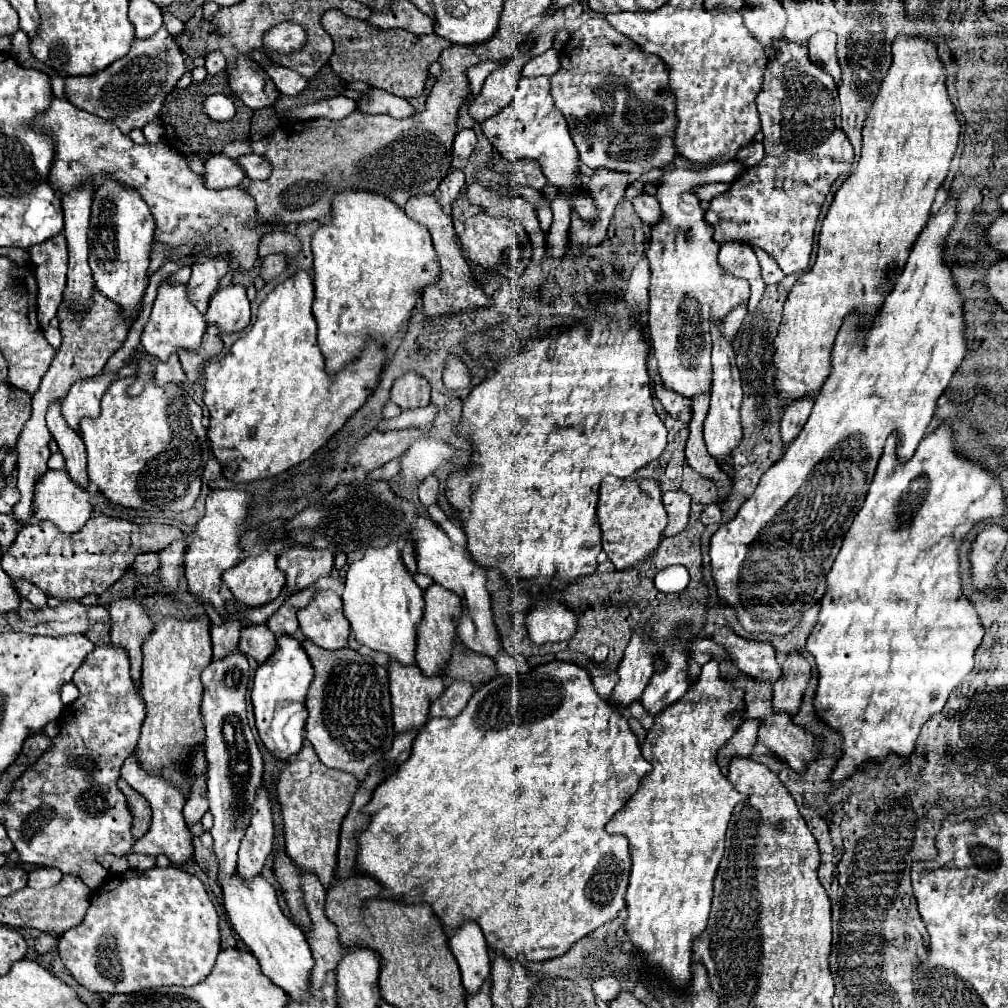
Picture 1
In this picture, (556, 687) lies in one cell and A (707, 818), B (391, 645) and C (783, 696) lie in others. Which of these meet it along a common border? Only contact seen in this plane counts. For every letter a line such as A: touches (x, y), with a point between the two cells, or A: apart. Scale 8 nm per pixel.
A: touches (624, 834)
B: apart
C: apart

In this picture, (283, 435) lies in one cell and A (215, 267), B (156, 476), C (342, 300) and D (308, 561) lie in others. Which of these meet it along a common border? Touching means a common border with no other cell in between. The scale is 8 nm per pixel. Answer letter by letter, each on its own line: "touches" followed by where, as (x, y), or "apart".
A: apart
B: touches (208, 441)
C: touches (317, 339)
D: apart

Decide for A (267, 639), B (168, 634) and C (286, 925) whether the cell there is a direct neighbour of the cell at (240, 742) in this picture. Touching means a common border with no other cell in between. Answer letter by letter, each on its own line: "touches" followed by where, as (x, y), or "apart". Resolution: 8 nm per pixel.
A: touches (241, 651)
B: touches (201, 701)
C: touches (228, 873)

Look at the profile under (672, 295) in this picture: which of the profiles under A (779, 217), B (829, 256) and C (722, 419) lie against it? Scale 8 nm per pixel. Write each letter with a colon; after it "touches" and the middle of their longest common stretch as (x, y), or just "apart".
A: touches (712, 228)
B: apart
C: touches (710, 342)

